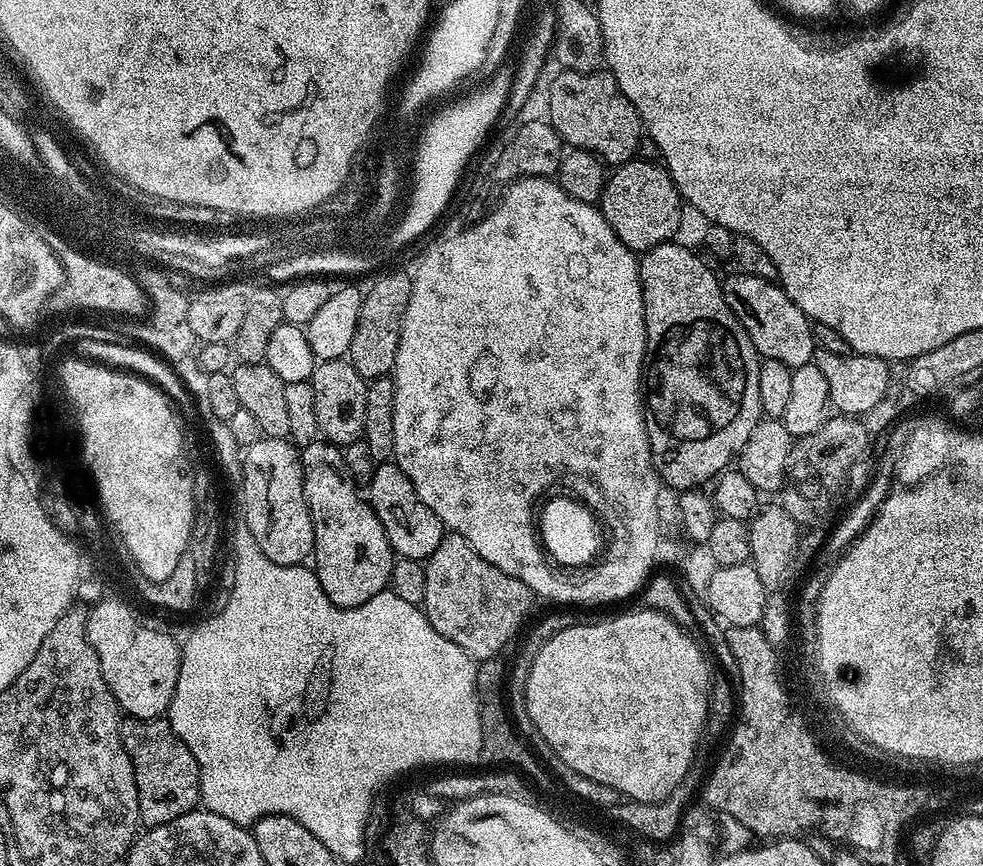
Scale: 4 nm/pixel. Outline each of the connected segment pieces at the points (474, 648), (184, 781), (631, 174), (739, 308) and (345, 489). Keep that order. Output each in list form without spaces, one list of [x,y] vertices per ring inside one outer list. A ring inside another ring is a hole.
[[[448,532],[442,542],[438,542],[438,550],[430,554],[423,561],[424,573],[426,574],[426,598],[422,605],[424,619],[430,622],[434,630],[442,638],[446,638],[449,644],[463,652],[465,657],[473,661],[490,660],[501,655],[500,651],[516,636],[516,631],[524,624],[528,611],[532,608],[534,594],[518,578],[498,570],[482,554],[478,554],[472,543],[462,538],[456,532]]]
[[[128,716],[120,721],[120,737],[134,766],[140,819],[145,825],[169,824],[200,804],[200,764],[186,742],[174,734],[167,719],[139,720]]]
[[[633,158],[619,165],[604,181],[600,213],[614,234],[634,254],[643,254],[659,244],[667,244],[680,228],[682,197],[663,163]]]
[[[737,271],[736,276],[724,276],[722,287],[726,306],[738,318],[746,330],[750,342],[756,347],[756,355],[774,362],[782,362],[787,368],[797,368],[813,363],[817,350],[813,321],[794,303],[779,283],[751,276],[748,272]]]
[[[318,438],[299,449],[304,475],[304,493],[314,526],[314,571],[326,598],[339,608],[362,606],[374,594],[389,587],[394,553],[374,514],[371,503],[358,493],[358,485],[346,470],[343,451],[337,445]]]

